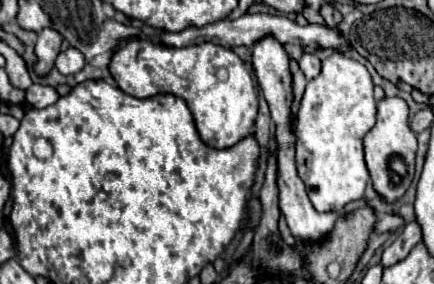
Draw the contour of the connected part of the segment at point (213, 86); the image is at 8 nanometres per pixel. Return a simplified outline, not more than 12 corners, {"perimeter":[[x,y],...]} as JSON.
{"perimeter":[[134,38],[112,54],[134,98],[180,96],[210,148],[258,114],[244,62],[212,42]]}

